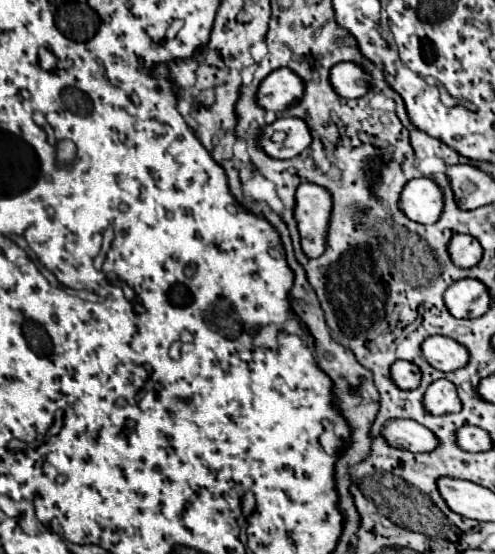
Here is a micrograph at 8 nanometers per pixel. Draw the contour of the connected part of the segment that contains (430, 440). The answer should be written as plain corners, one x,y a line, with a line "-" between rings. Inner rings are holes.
391,419
383,429
383,435
391,447
407,449
411,453
431,453
431,449
439,447
439,437
411,419

